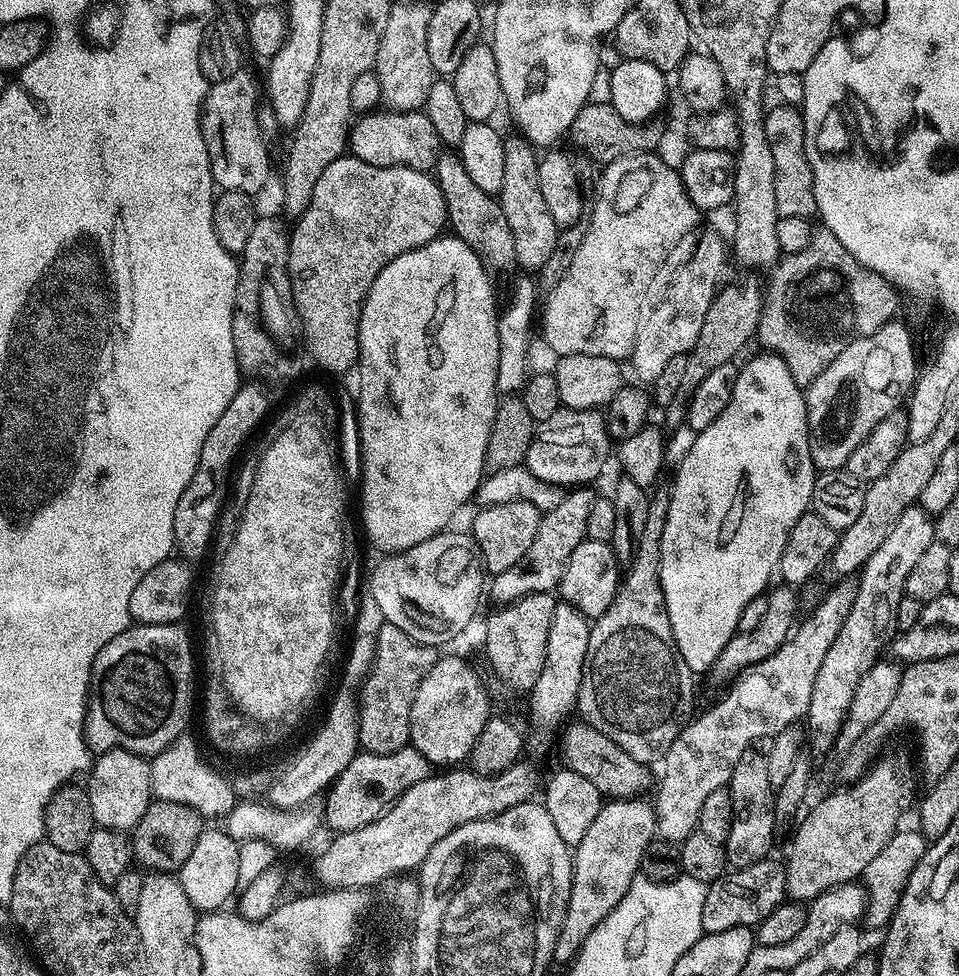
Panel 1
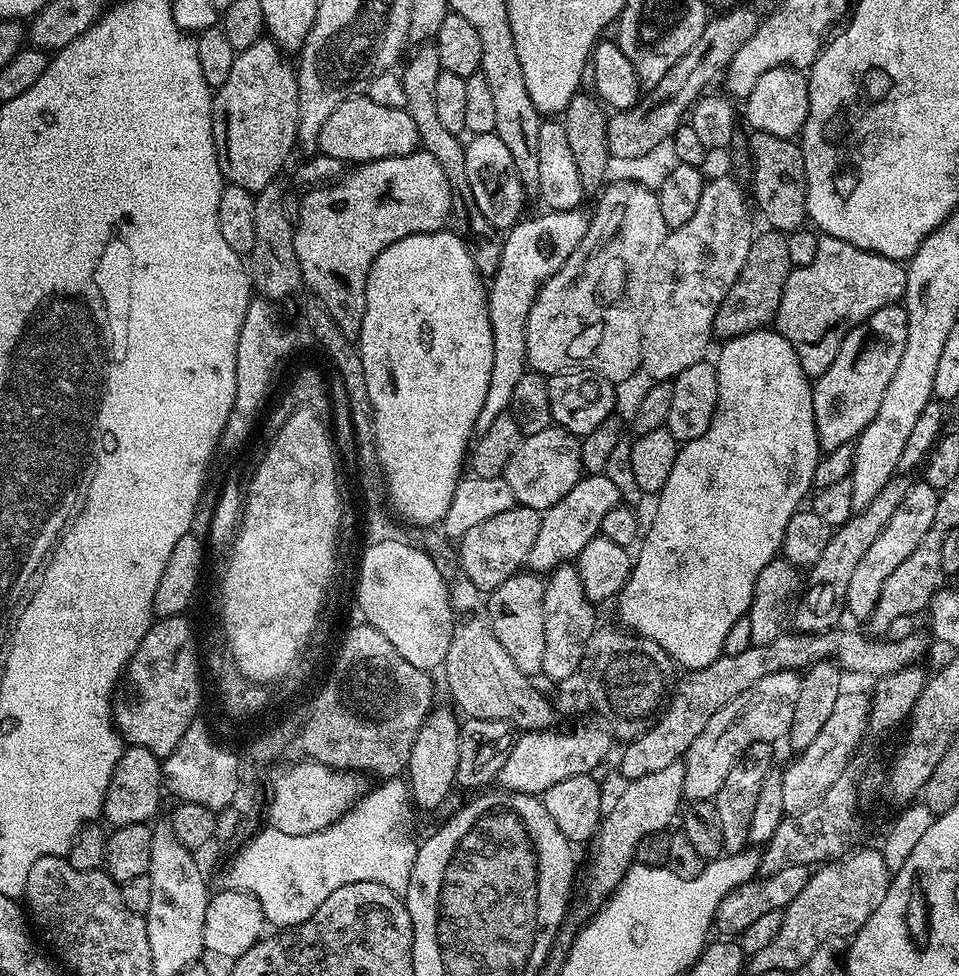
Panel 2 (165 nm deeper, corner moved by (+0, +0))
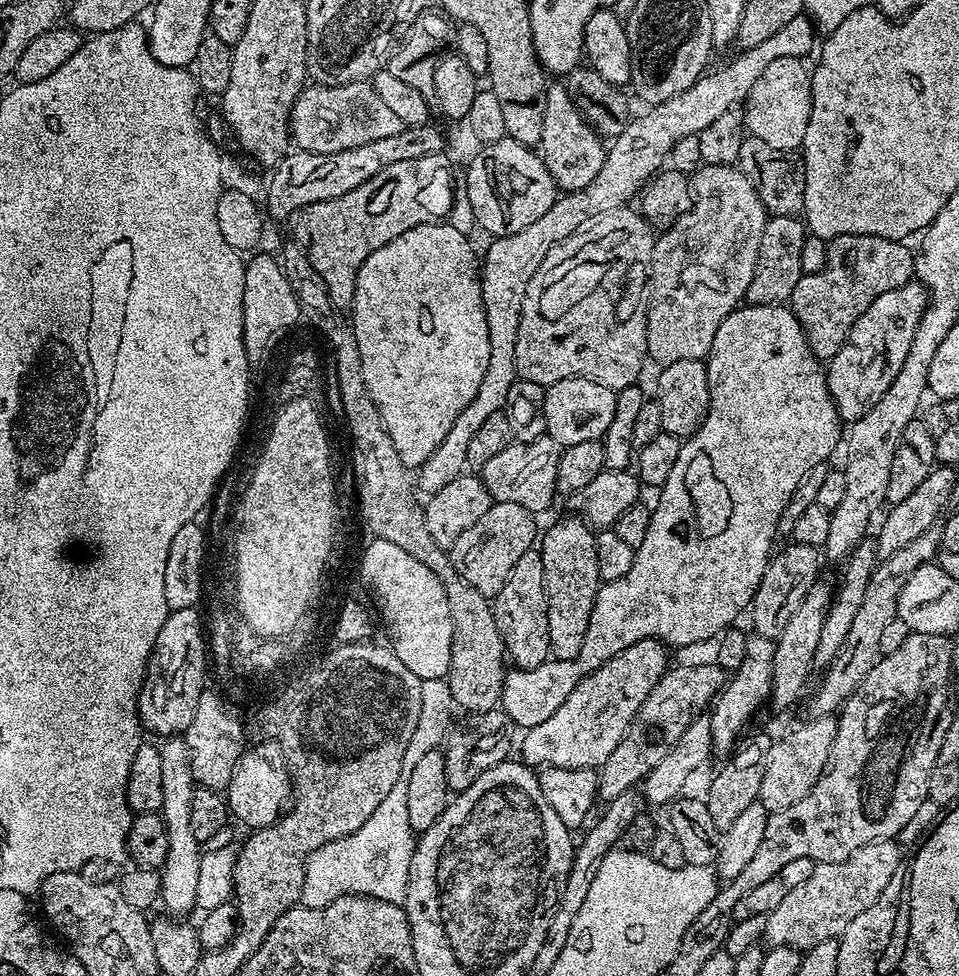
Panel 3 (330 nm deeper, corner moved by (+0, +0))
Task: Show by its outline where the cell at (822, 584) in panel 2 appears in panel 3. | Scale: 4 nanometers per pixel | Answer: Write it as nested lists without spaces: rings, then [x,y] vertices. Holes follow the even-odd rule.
[[[818,582],[806,594],[802,606],[786,622],[786,630],[775,639],[776,649],[772,665],[772,694],[770,697],[771,707],[788,708],[800,696],[800,691],[804,688],[804,683],[808,680],[808,675],[814,672],[814,650],[818,650],[818,638],[822,638],[822,626],[826,622],[826,616],[832,606],[834,599],[834,588],[830,583]]]

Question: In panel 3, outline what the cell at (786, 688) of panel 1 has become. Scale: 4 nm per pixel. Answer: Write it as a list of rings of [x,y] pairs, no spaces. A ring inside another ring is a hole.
[[[755,634],[748,636],[746,642],[748,653],[742,662],[742,666],[734,669],[730,679],[725,683],[724,691],[716,697],[710,708],[710,734],[712,735],[713,753],[731,753],[737,747],[738,741],[741,739],[739,736],[743,734],[744,727],[751,722],[752,715],[763,704],[767,705],[769,703],[772,694],[772,674],[774,672],[772,659],[774,658],[775,649],[775,640]]]

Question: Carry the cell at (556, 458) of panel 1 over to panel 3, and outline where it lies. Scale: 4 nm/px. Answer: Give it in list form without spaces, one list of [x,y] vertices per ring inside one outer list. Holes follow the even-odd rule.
[[[541,438],[529,444],[513,442],[502,450],[502,454],[494,454],[490,462],[482,469],[482,479],[486,490],[495,502],[518,502],[518,506],[526,506],[534,514],[541,514],[558,496],[556,479],[558,478],[558,462],[561,445],[547,438]]]

